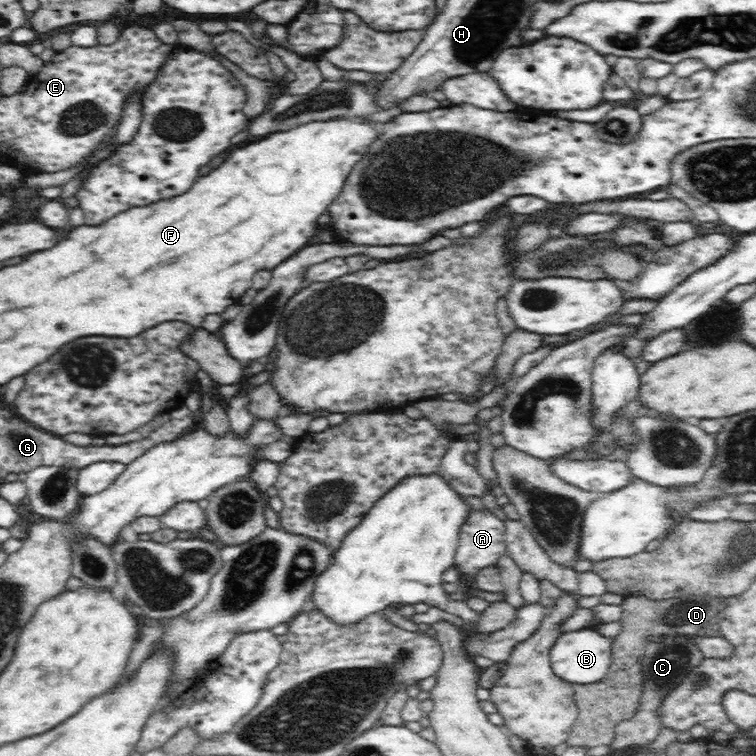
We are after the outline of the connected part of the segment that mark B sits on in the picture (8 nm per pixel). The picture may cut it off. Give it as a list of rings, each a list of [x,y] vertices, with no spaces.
[[[595,628],[564,632],[550,651],[550,662],[555,674],[572,684],[589,685],[597,683],[609,674],[613,664],[613,646],[616,638],[602,636]]]

